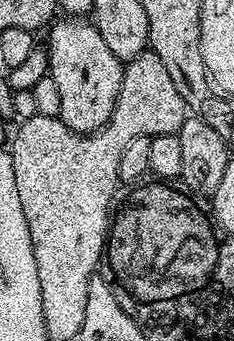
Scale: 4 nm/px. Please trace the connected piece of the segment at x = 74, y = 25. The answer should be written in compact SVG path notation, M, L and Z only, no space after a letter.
M64 16L61 19L61 22L56 20L51 23L46 43L48 73L58 87L62 100L59 117L79 134L90 134L104 127L114 112L114 104L122 88L125 63L110 52L91 21L80 16Z

